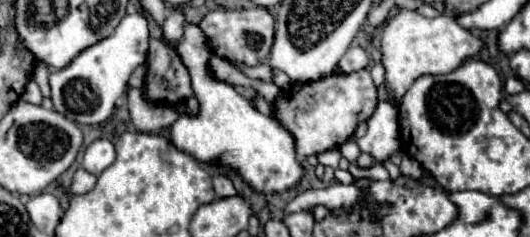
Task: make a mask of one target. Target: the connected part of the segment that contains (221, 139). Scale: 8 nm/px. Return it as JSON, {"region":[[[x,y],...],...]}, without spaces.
{"region":[[[187,25],[181,43],[177,45],[177,53],[185,61],[185,67],[191,73],[193,91],[199,101],[197,115],[189,113],[185,103],[177,103],[173,109],[179,113],[177,123],[171,127],[171,141],[177,149],[191,153],[197,161],[213,163],[219,161],[237,169],[243,179],[257,189],[259,193],[271,191],[287,191],[301,183],[305,169],[297,161],[295,139],[293,135],[273,117],[259,115],[259,111],[249,105],[231,85],[217,81],[209,69],[207,61],[211,51],[207,47],[207,39],[197,25]]]}

